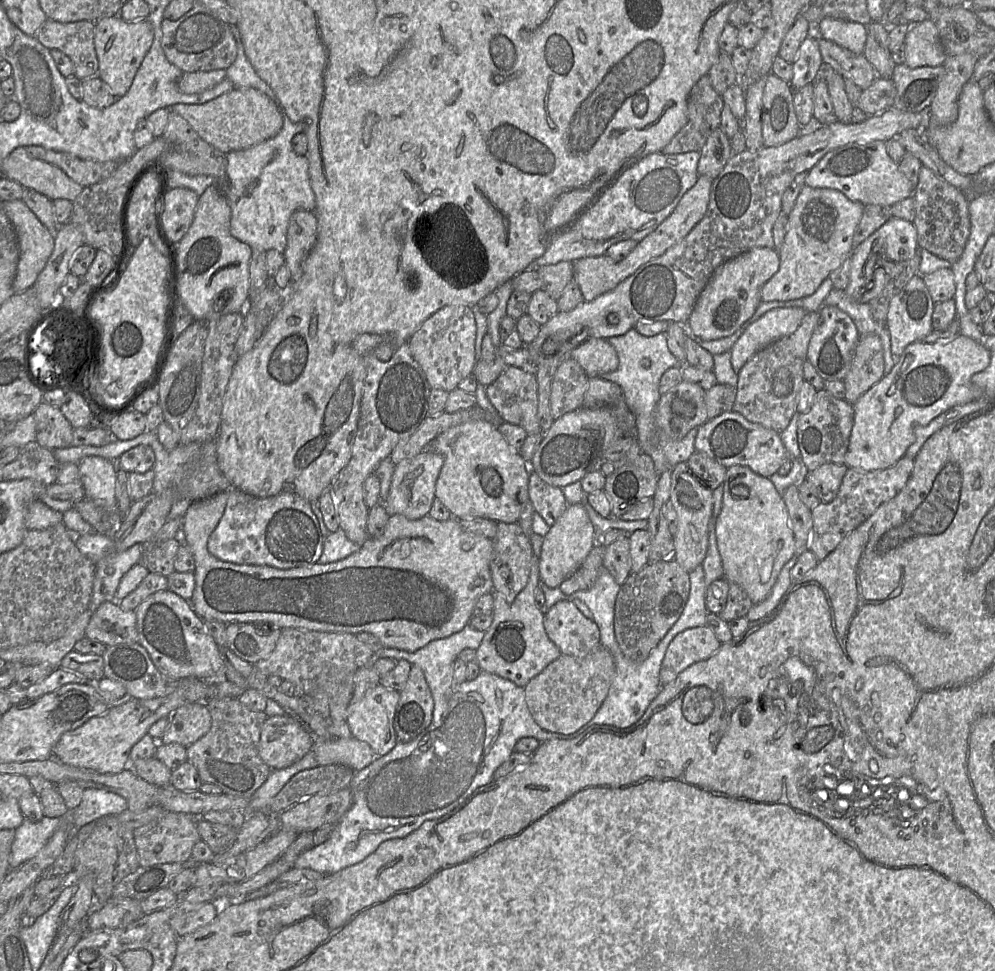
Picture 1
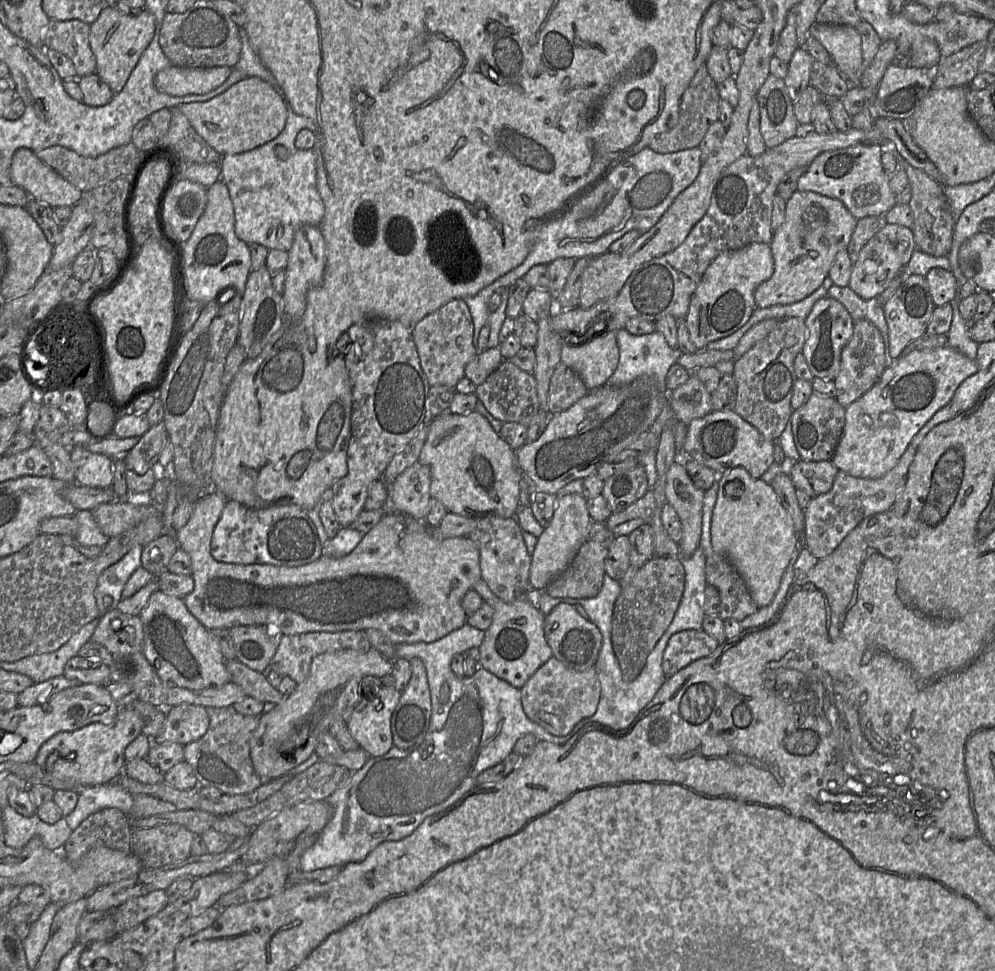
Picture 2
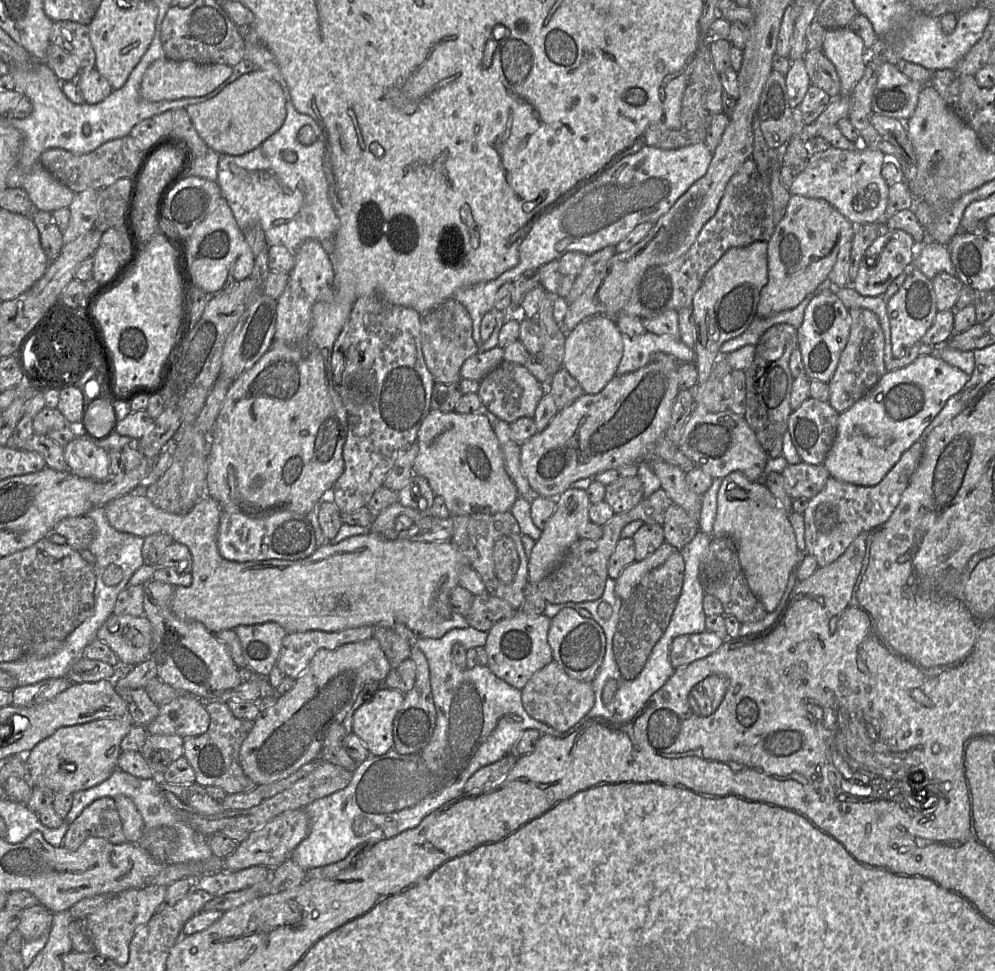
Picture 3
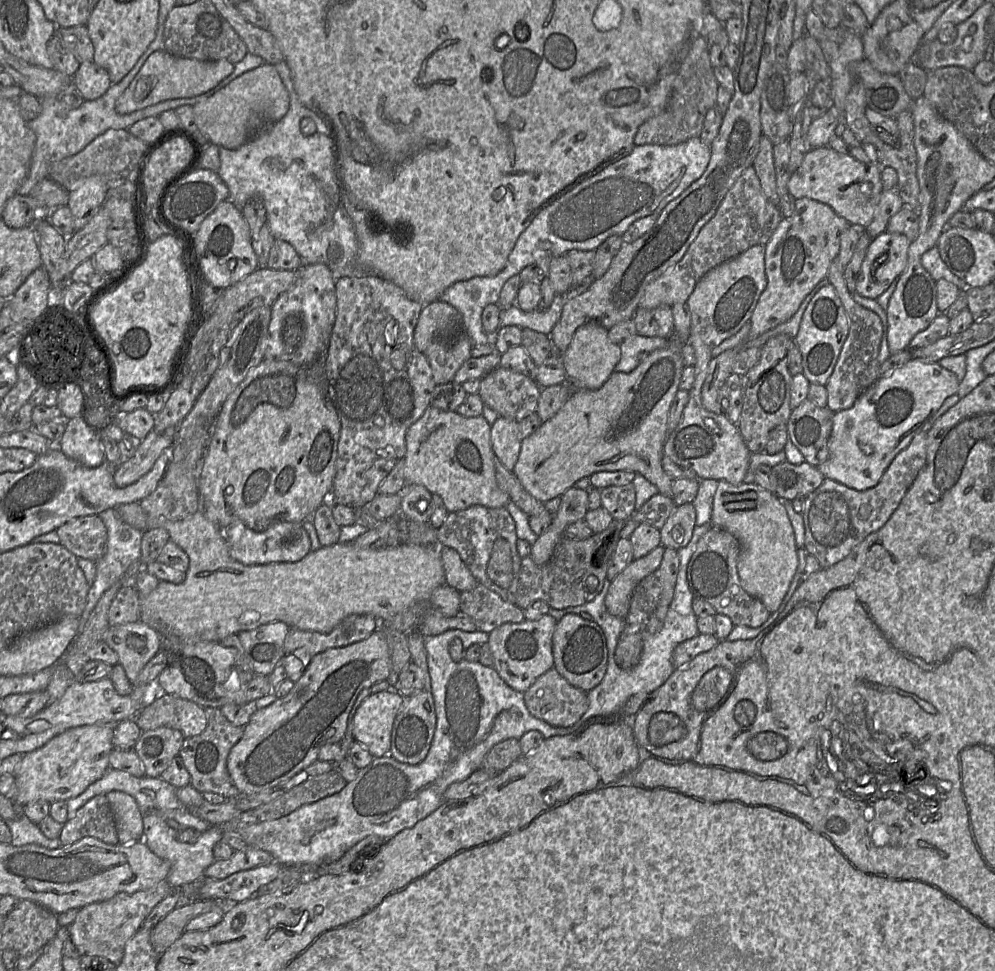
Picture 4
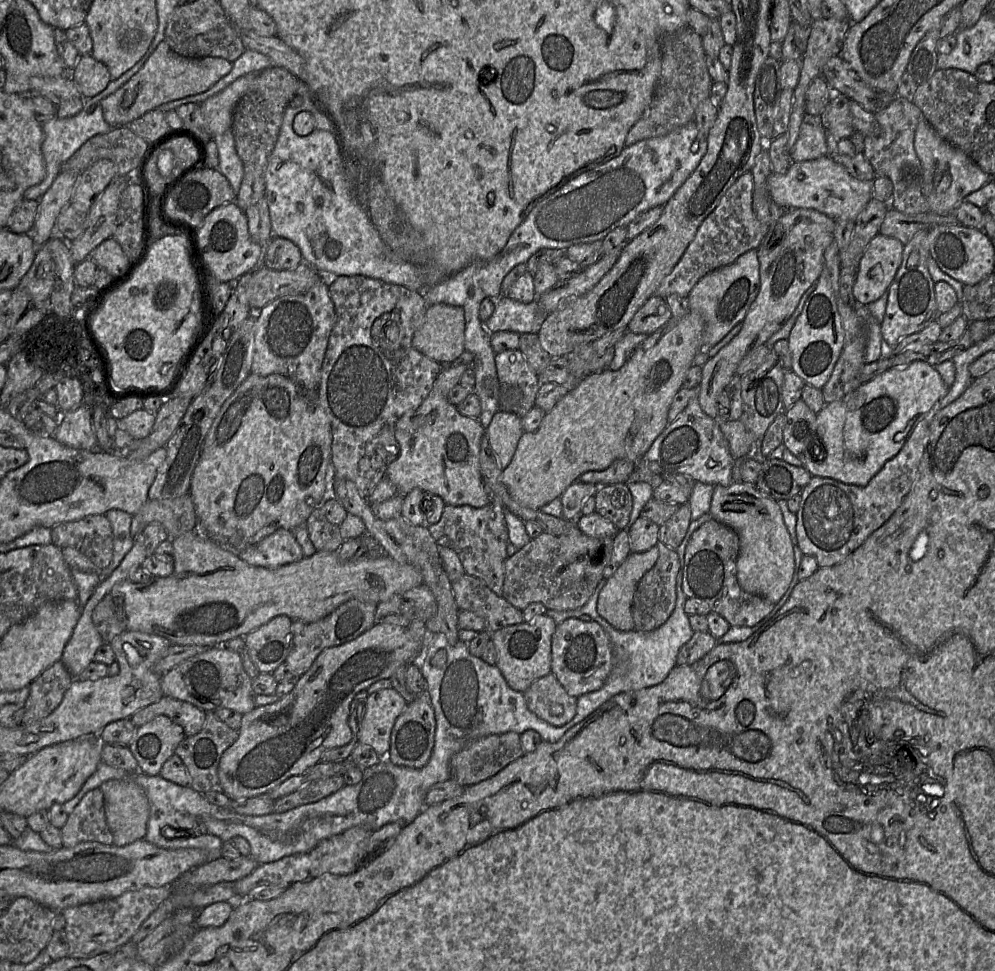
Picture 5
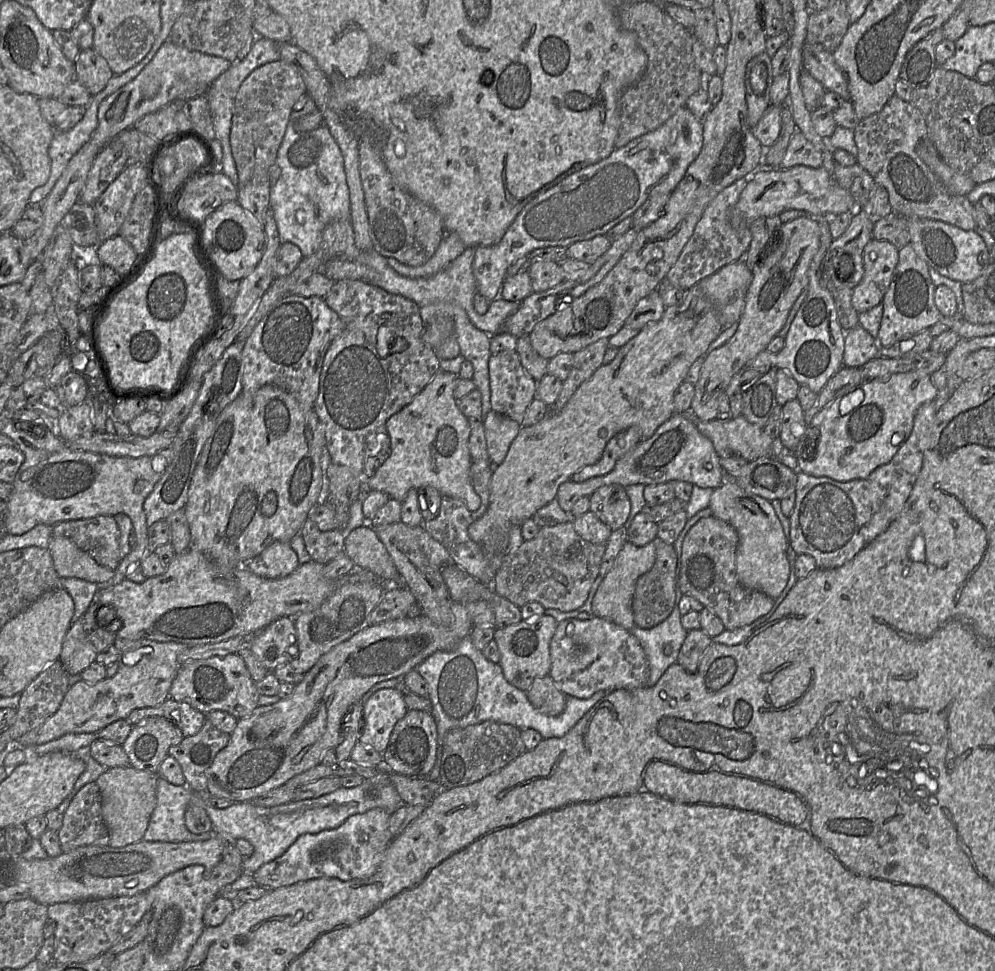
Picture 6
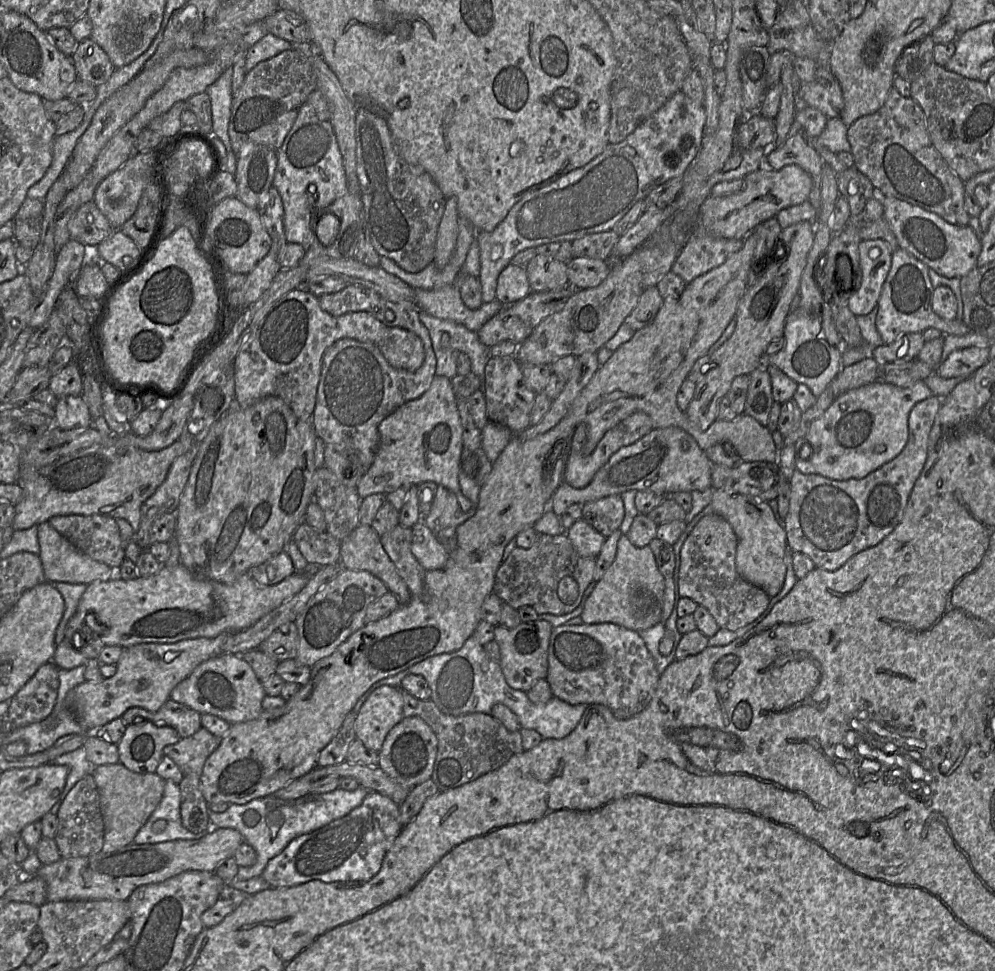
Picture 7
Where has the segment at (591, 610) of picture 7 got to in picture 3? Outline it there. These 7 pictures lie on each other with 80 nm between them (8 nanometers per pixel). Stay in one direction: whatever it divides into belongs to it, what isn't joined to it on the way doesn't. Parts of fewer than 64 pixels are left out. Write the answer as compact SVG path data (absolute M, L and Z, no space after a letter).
M664 541L652 554L627 566L615 579L617 597L622 601L628 599L643 576L660 566L674 550L677 549Z

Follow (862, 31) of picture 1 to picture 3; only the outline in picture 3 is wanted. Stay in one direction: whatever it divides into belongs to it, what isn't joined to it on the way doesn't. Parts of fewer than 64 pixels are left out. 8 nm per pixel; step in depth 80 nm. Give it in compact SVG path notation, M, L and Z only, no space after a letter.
M849 27L827 29L824 35L822 51L833 63L840 79L840 95L849 96L854 86L864 74L868 51L863 39Z

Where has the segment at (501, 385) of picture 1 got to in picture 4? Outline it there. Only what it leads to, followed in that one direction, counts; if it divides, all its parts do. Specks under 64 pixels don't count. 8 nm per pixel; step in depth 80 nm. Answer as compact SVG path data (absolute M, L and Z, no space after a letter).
M498 366L480 379L477 394L499 417L520 421L535 412L541 389L533 378Z

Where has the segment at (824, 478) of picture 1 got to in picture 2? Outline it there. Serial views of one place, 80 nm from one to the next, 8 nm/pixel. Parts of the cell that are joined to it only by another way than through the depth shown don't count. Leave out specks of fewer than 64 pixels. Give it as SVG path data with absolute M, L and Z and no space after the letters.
M829 461L796 462L789 474L796 490L803 490L811 498L828 492L837 476L838 468Z

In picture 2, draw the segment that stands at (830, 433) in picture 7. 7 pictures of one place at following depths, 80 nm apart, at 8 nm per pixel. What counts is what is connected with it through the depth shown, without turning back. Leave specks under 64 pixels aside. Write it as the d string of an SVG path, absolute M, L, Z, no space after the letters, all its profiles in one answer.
M943 346L930 351L913 351L895 360L885 369L879 381L858 400L846 407L845 425L831 462L851 476L877 479L887 474L898 463L919 430L942 407L947 405L964 380L978 370L976 360Z

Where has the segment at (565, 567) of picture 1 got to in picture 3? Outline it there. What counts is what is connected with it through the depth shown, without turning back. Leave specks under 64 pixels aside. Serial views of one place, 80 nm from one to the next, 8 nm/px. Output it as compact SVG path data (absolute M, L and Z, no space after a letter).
M568 488L555 501L555 509L547 525L535 541L528 559L528 582L538 583L560 563L568 548L579 539L579 529L589 521L590 502L583 489Z

